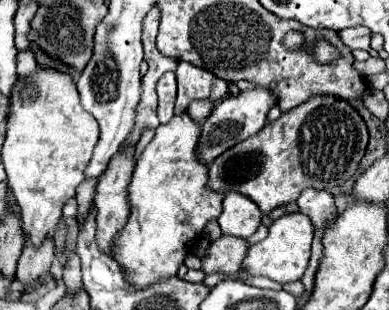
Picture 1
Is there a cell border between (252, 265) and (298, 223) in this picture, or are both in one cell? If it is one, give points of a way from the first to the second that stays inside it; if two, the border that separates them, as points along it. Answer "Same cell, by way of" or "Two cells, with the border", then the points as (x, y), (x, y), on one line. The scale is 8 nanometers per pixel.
Same cell, by way of (258, 263), (277, 231)

